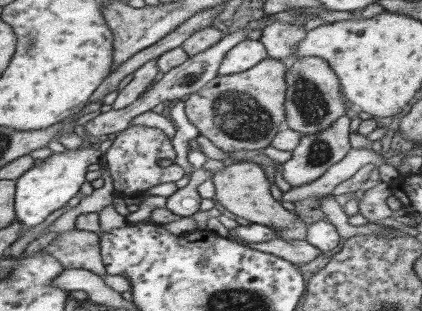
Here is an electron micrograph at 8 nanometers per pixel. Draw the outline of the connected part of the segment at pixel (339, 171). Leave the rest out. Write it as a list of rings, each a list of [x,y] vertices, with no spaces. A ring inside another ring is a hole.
[[[350,148],[347,154],[332,164],[319,176],[303,186],[290,188],[288,192],[281,193],[280,202],[295,202],[307,199],[309,197],[325,197],[330,195],[332,190],[343,180],[351,178],[361,166],[370,164],[378,167],[382,163],[390,164],[395,170],[400,166],[404,157],[400,154],[393,155],[389,158],[383,158],[376,153],[376,150],[361,148]]]

